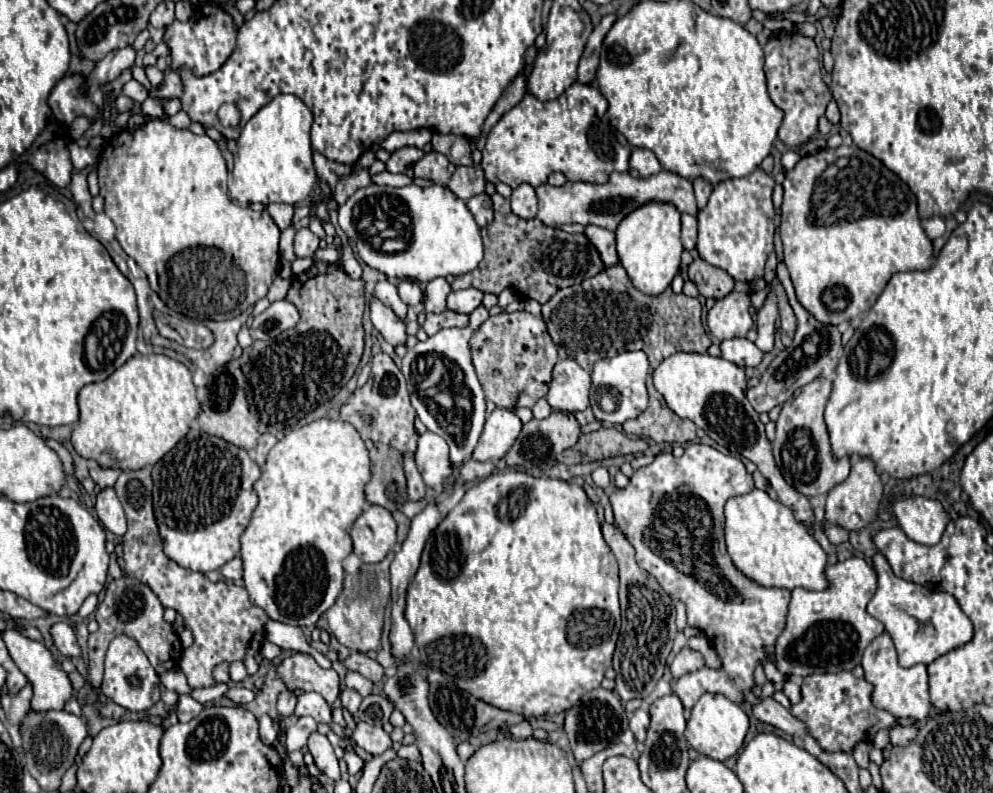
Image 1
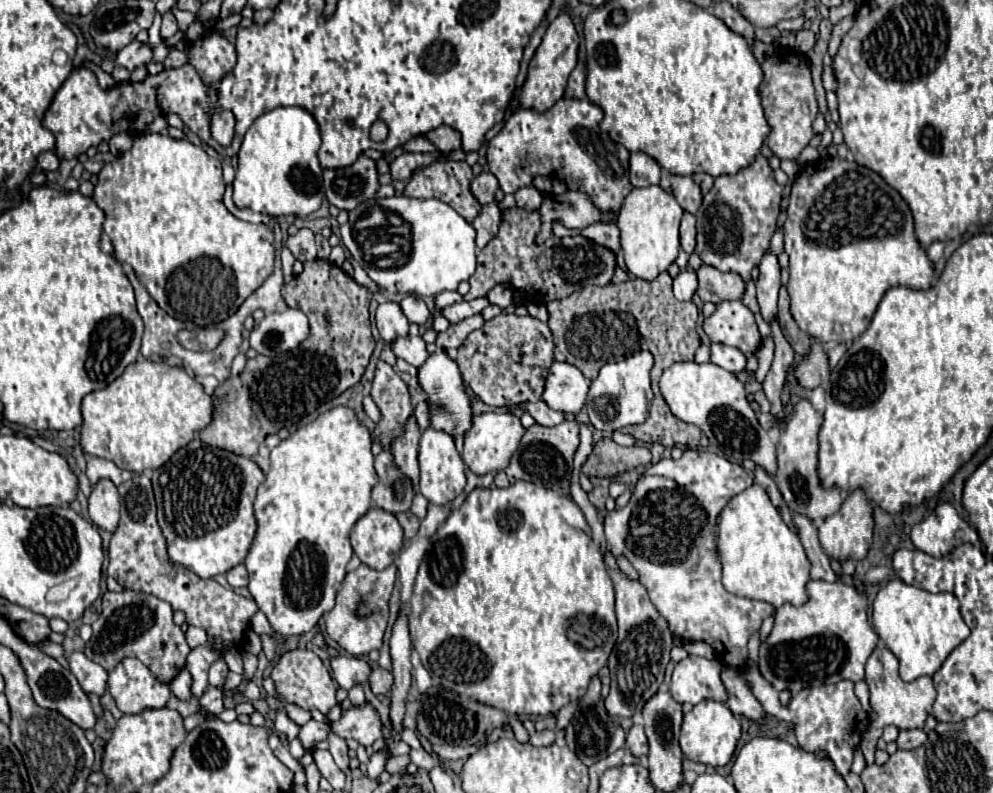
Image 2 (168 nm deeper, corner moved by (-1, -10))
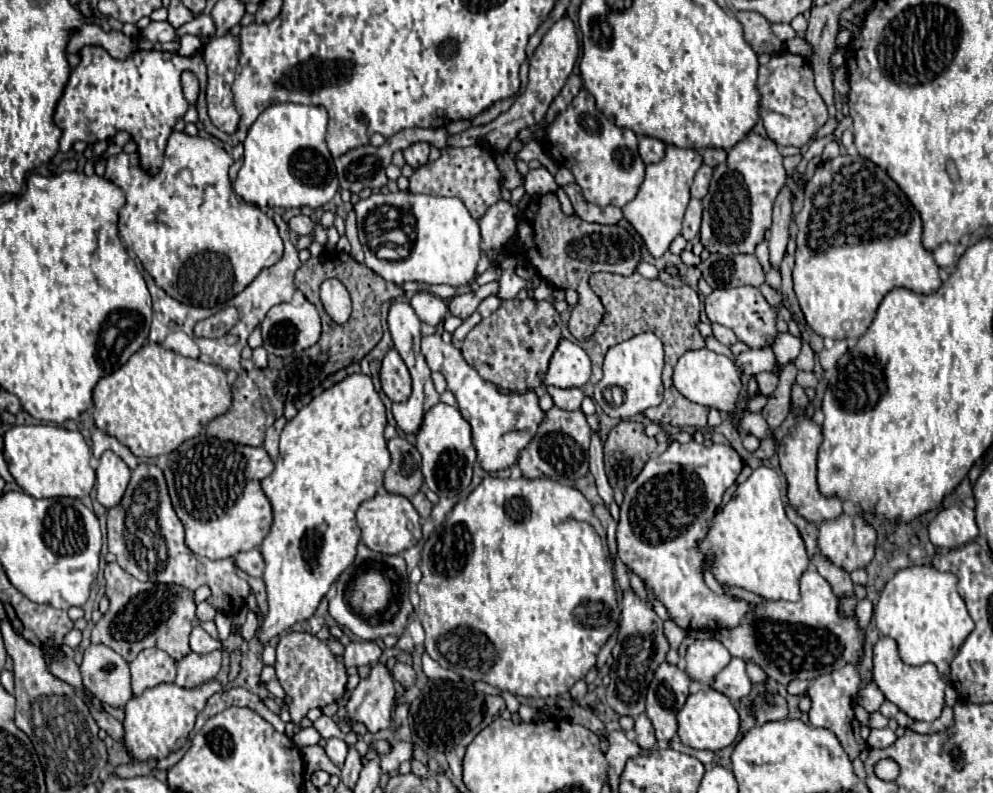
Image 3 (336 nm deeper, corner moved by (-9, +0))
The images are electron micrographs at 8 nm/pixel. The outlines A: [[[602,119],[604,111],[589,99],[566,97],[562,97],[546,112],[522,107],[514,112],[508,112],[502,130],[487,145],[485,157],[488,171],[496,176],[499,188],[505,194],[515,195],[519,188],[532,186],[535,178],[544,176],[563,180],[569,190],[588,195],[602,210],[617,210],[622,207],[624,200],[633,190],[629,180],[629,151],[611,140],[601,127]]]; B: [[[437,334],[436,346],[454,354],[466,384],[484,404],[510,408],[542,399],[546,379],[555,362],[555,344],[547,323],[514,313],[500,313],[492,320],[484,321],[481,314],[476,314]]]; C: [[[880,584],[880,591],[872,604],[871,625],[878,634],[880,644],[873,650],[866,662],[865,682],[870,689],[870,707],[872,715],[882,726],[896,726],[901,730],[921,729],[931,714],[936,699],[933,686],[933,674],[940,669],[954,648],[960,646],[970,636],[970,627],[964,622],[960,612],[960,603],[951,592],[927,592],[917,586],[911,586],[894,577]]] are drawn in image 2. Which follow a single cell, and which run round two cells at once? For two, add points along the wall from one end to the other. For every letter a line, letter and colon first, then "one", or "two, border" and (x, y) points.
A: one
B: two, border (484, 321), (459, 345), (455, 354)
C: two, border (880, 643), (883, 643), (898, 660), (899, 675), (906, 681), (924, 674), (932, 677)

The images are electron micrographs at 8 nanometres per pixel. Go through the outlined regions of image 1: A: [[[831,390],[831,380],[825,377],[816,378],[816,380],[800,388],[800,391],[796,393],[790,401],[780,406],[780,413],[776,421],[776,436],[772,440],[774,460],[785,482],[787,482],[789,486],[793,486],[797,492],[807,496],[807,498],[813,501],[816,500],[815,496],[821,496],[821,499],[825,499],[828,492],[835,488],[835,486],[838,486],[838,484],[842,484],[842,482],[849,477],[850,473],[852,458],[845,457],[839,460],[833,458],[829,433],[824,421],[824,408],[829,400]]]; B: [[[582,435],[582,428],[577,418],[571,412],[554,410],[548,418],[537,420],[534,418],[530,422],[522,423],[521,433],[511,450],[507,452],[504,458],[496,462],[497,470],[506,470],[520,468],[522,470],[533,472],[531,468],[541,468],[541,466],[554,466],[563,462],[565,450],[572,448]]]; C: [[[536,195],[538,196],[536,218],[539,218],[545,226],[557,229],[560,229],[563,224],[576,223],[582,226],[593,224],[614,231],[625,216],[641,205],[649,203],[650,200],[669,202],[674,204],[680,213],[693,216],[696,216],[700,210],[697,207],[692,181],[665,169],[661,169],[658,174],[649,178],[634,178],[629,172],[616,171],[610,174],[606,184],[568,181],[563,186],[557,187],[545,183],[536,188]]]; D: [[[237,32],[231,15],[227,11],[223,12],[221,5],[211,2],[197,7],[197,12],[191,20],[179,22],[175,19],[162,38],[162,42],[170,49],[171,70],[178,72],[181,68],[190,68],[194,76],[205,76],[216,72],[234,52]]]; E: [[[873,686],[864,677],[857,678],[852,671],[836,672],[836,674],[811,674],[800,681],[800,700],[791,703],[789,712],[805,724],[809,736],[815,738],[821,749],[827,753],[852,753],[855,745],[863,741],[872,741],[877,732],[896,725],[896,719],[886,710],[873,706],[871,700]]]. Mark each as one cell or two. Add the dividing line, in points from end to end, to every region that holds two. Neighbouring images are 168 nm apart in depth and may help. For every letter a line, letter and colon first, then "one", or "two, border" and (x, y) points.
A: one
B: one
C: one
D: one
E: one

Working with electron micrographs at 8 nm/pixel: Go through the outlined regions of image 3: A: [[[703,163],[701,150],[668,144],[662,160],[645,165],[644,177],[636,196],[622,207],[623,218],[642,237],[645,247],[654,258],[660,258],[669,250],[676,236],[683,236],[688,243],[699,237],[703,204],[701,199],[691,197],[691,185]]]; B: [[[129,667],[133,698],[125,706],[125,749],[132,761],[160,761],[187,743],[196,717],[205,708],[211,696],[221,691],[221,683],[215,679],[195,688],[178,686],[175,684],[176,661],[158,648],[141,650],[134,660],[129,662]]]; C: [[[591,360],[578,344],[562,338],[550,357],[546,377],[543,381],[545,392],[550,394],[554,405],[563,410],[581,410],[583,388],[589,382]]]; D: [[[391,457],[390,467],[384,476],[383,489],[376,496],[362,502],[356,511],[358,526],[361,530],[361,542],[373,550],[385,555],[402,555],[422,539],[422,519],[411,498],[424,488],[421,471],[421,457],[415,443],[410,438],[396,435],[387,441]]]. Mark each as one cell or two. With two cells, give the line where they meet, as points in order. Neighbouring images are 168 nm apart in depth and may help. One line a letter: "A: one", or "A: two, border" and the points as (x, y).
A: two, border (691, 197), (685, 207), (682, 218), (681, 234)
B: two, border (174, 683), (163, 681), (148, 687), (142, 693), (133, 697)
C: two, border (545, 388), (555, 385), (558, 387), (579, 387), (582, 389)
D: two, border (383, 489), (385, 488), (393, 493), (400, 493), (410, 499)

